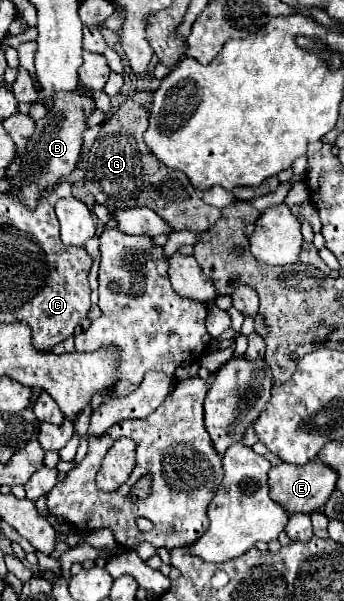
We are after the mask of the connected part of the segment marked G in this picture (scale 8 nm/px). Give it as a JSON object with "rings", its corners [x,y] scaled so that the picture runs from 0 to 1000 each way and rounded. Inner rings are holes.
{"rings":[[[372,161],[343,185],[302,201],[256,255],[244,311],[291,341],[314,348],[430,344],[453,351],[453,358],[465,358],[500,378],[500,384],[599,384],[640,364],[640,348],[599,341],[581,318],[547,304],[547,295],[529,285],[500,285],[494,278],[477,278],[477,271],[459,271],[413,231],[424,215],[430,178]]]}

